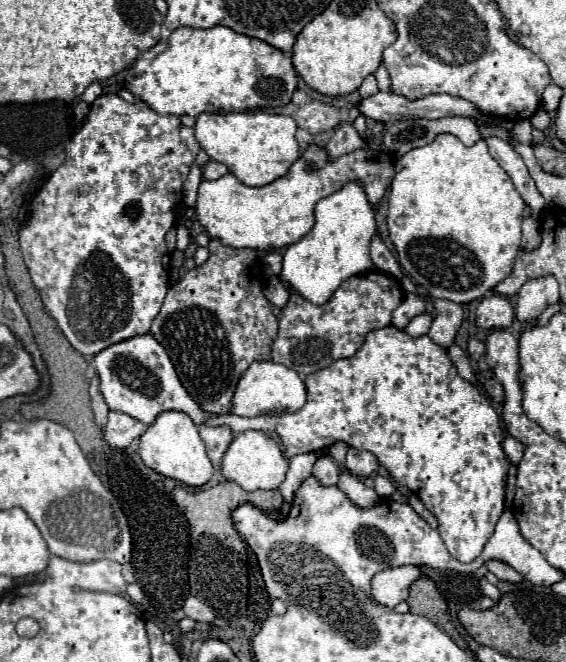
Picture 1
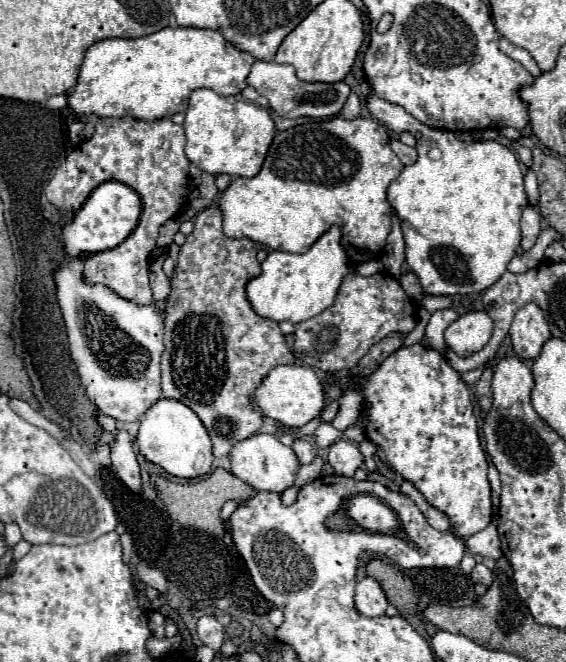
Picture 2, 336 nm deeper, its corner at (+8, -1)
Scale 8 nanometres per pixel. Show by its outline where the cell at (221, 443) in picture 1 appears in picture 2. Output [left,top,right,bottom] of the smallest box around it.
[156,207,294,457]

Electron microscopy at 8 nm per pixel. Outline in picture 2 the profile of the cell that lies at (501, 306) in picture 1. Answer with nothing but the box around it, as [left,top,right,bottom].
[444,311,492,357]

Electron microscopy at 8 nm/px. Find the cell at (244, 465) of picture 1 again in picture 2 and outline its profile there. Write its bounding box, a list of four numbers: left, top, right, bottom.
[230,433,300,493]

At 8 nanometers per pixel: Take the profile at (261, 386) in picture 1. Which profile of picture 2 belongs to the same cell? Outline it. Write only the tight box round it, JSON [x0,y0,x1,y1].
[254,365,324,427]

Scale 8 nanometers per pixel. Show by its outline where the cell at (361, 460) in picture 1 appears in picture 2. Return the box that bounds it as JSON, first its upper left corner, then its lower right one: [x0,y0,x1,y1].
[330,439,364,477]

